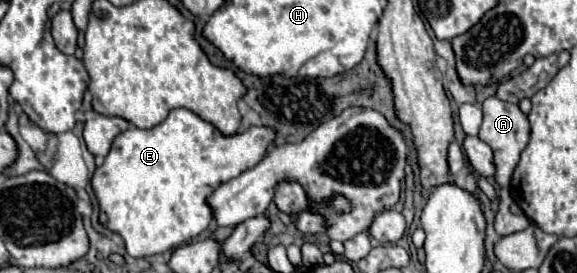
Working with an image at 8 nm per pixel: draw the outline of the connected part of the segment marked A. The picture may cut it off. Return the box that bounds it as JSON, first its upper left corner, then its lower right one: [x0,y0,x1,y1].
[479,96,529,188]

